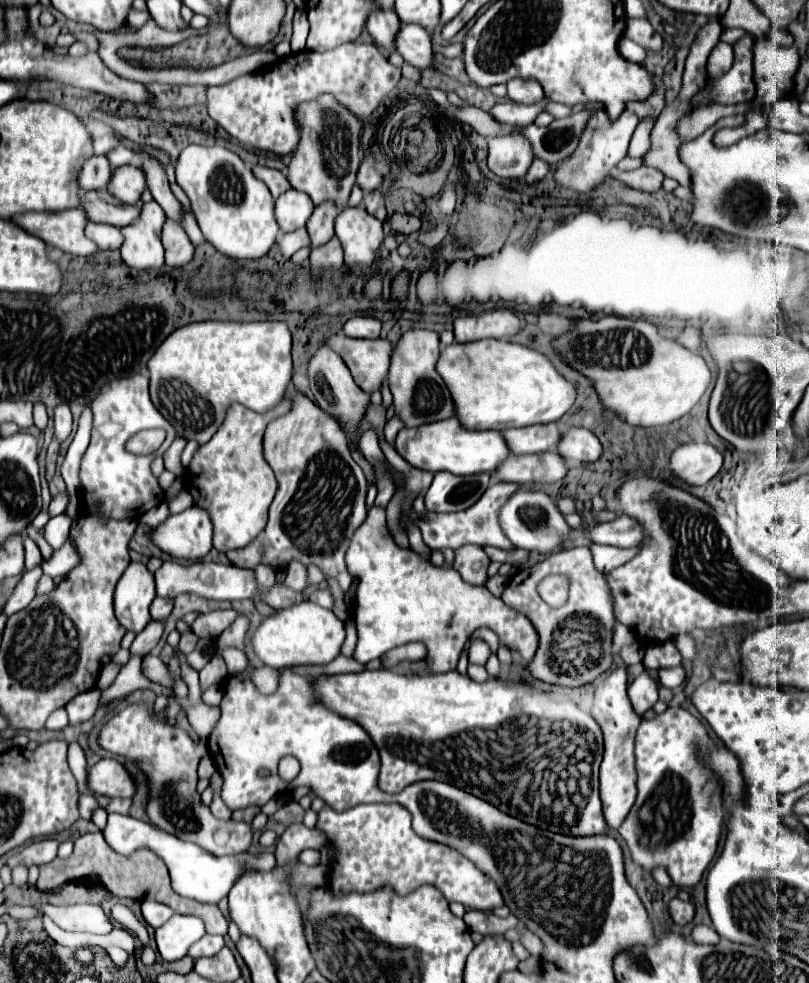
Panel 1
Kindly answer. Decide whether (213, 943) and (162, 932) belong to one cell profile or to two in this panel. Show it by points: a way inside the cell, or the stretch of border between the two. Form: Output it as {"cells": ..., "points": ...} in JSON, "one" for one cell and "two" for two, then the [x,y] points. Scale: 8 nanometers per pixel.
{"cells":"two","points":[[187,956],[188,951],[191,949],[191,946],[193,944],[196,944],[196,941],[199,941],[206,934]]}

